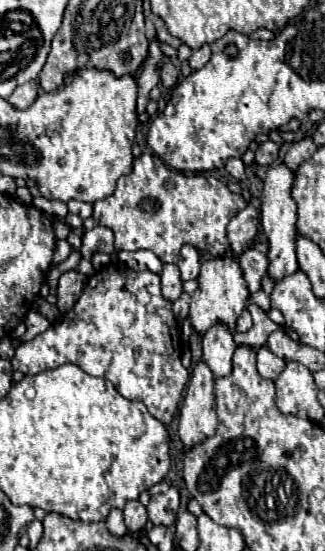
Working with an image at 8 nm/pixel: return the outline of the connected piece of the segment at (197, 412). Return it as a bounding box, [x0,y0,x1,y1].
[179,361,217,449]

